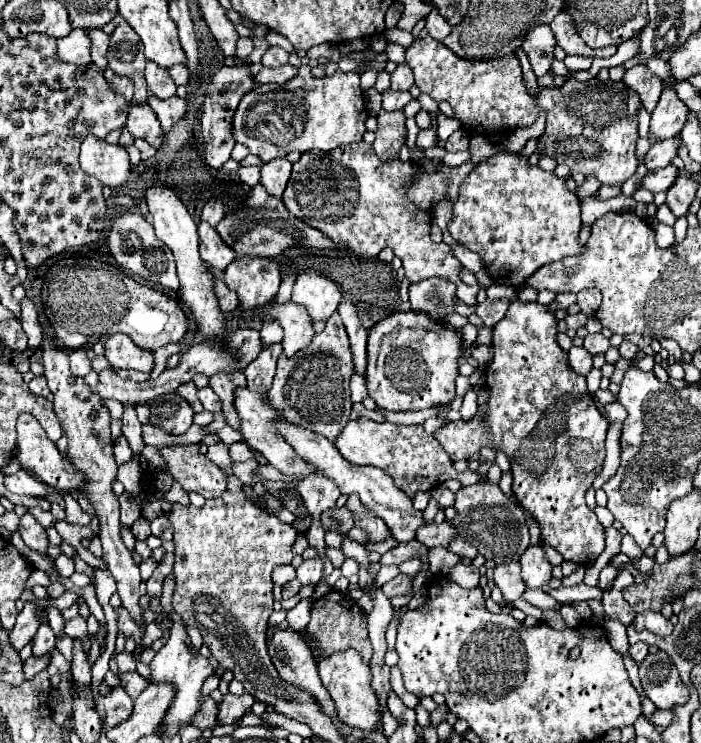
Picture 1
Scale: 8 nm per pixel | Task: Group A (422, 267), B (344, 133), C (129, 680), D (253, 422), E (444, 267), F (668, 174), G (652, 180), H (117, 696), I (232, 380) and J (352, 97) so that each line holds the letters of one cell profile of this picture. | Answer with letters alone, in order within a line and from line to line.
A E
B J
C
D
F G
H
I

